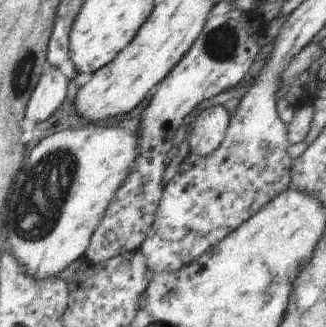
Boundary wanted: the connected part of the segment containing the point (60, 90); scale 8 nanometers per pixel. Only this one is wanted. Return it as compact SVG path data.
M48 68L27 102L25 117L41 123L60 108L66 98L69 78L59 68Z

